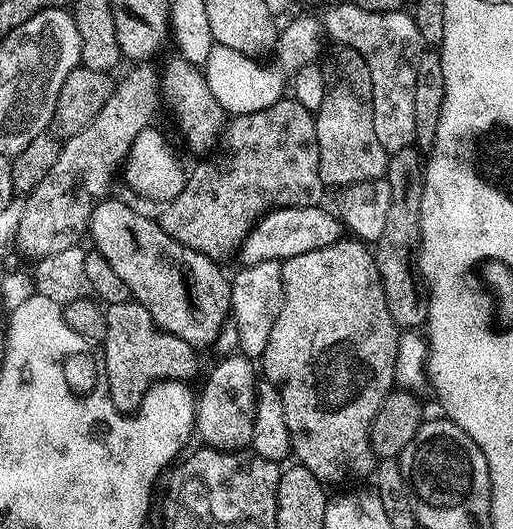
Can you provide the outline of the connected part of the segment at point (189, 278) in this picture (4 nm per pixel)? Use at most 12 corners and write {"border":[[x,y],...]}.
{"border":[[102,200],[88,237],[161,330],[216,343],[218,263]]}

